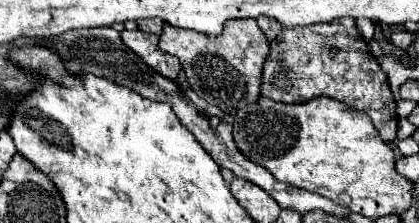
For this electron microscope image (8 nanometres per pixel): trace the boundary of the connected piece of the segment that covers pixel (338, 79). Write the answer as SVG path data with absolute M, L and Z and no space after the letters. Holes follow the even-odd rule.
M259 16L257 24L271 46L267 62L263 64L261 96L285 104L303 104L315 96L329 96L339 102L345 102L355 110L365 112L383 142L395 140L399 118L395 112L397 104L389 88L387 74L373 58L353 18L342 17L333 22L285 28L275 18ZM331 48L337 48L335 56L329 54Z

